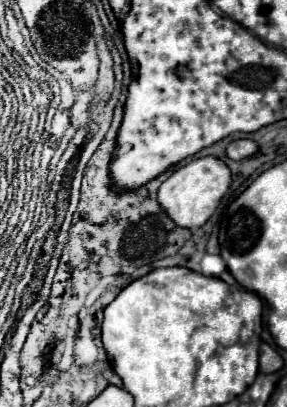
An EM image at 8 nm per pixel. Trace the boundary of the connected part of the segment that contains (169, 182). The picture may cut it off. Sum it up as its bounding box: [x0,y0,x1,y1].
[158,157,232,227]

